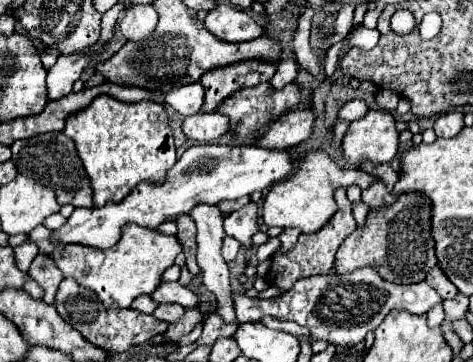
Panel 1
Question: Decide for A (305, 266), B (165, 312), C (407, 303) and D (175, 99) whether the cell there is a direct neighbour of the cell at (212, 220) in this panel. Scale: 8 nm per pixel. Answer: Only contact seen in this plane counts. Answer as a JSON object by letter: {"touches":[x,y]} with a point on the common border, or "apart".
{"A":"apart","B":"apart","C":{"touches":[233,306]},"D":"apart"}

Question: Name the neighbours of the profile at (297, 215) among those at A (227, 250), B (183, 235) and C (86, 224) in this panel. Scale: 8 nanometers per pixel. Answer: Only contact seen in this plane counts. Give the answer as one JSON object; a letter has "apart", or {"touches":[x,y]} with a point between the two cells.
{"A":"apart","B":"apart","C":{"touches":[284,178]}}

